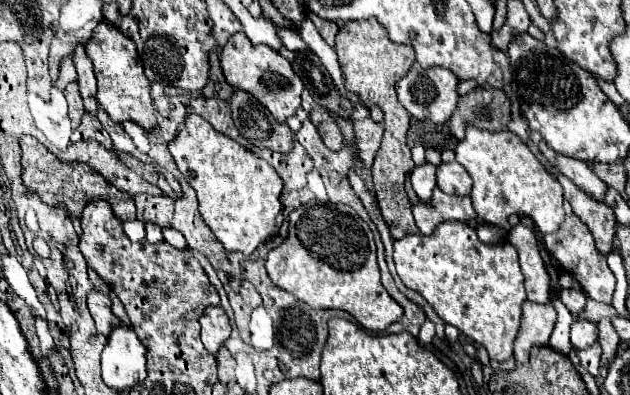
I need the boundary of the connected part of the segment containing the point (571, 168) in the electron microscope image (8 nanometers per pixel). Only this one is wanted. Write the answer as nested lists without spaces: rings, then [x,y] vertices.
[[[538,142],[540,152],[544,154],[544,158],[564,176],[568,176],[576,186],[580,186],[586,194],[590,194],[592,198],[596,198],[598,202],[602,202],[604,192],[606,192],[606,184],[592,172],[590,164],[586,162],[578,162],[576,158],[568,158],[562,156],[554,150],[550,150],[550,146],[546,146],[546,142]]]

